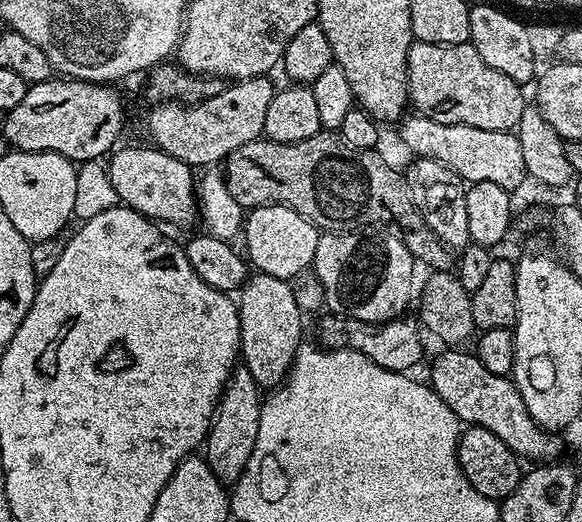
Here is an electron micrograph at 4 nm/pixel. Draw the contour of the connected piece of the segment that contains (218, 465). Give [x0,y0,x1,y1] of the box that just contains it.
[206,366,262,485]

